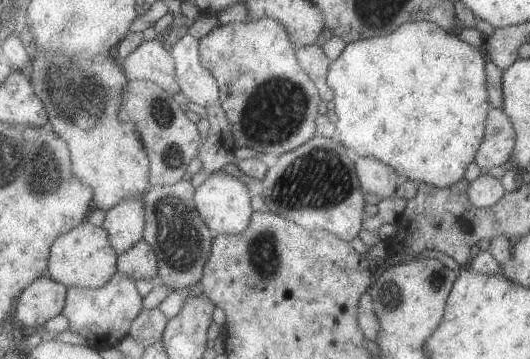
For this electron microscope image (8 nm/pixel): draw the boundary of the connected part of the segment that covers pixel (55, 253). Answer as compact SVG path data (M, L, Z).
M90 221L60 236L54 243L49 270L51 277L69 287L99 289L106 286L119 270L119 254L110 240L105 226L96 226Z

